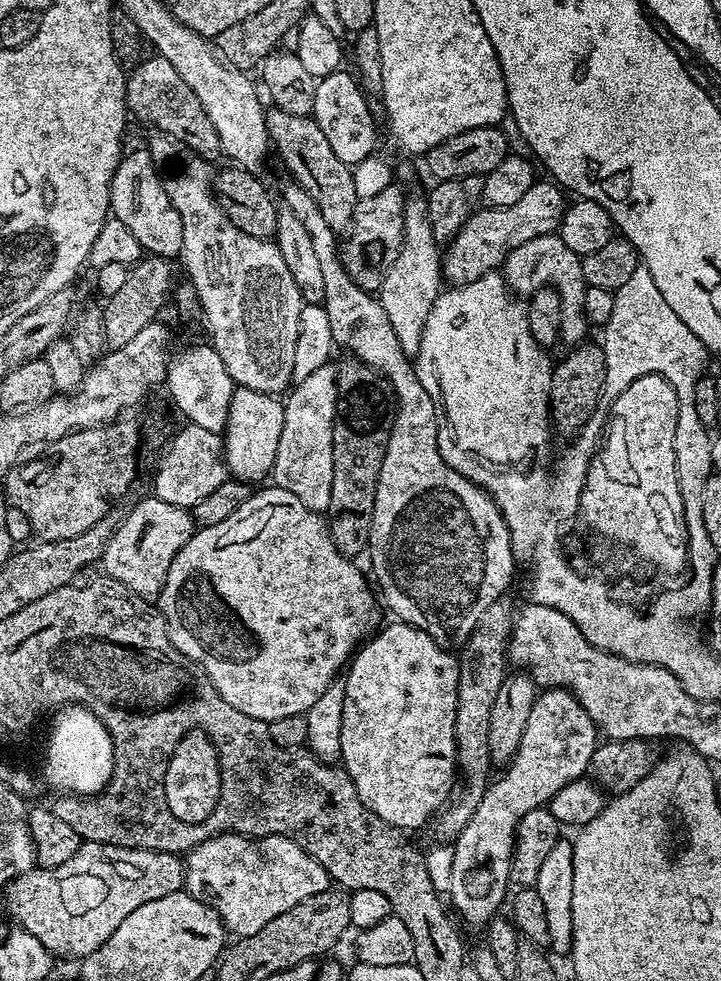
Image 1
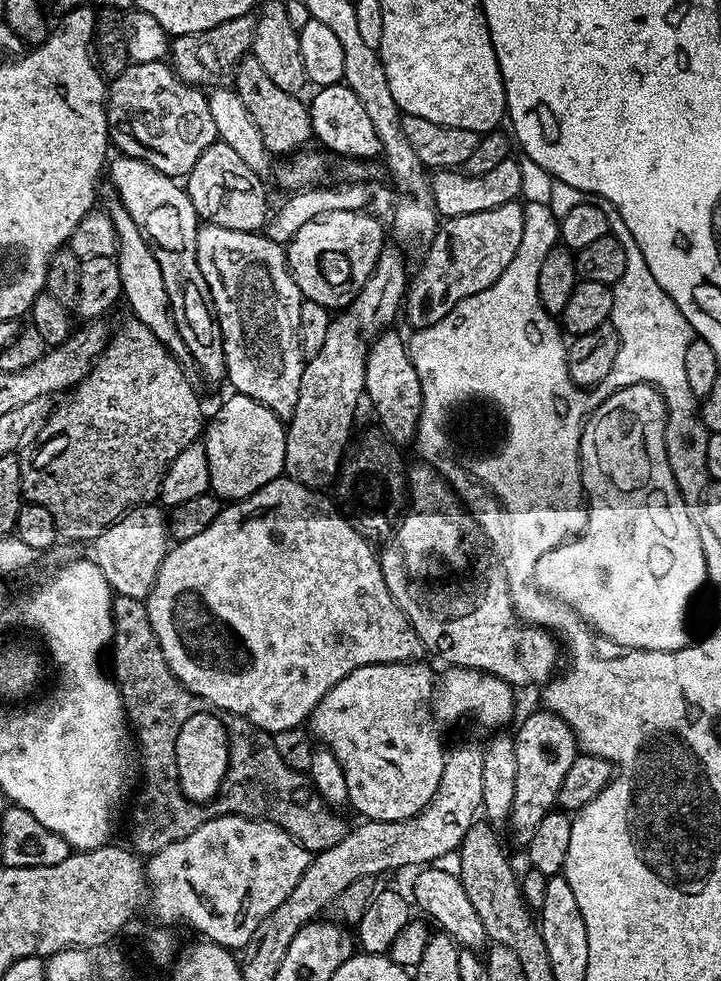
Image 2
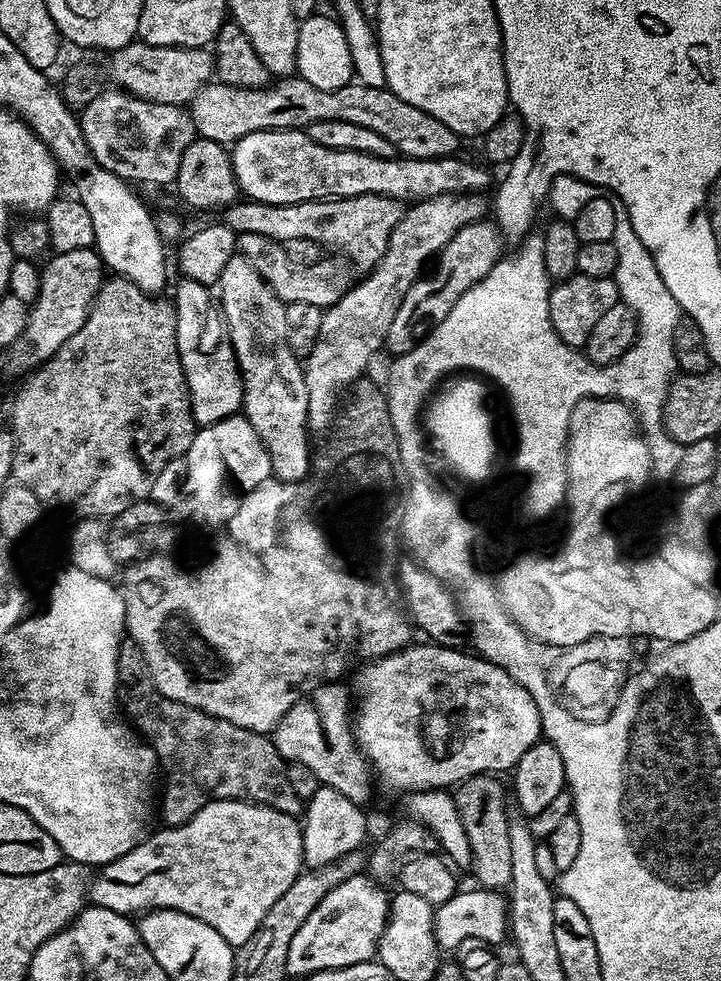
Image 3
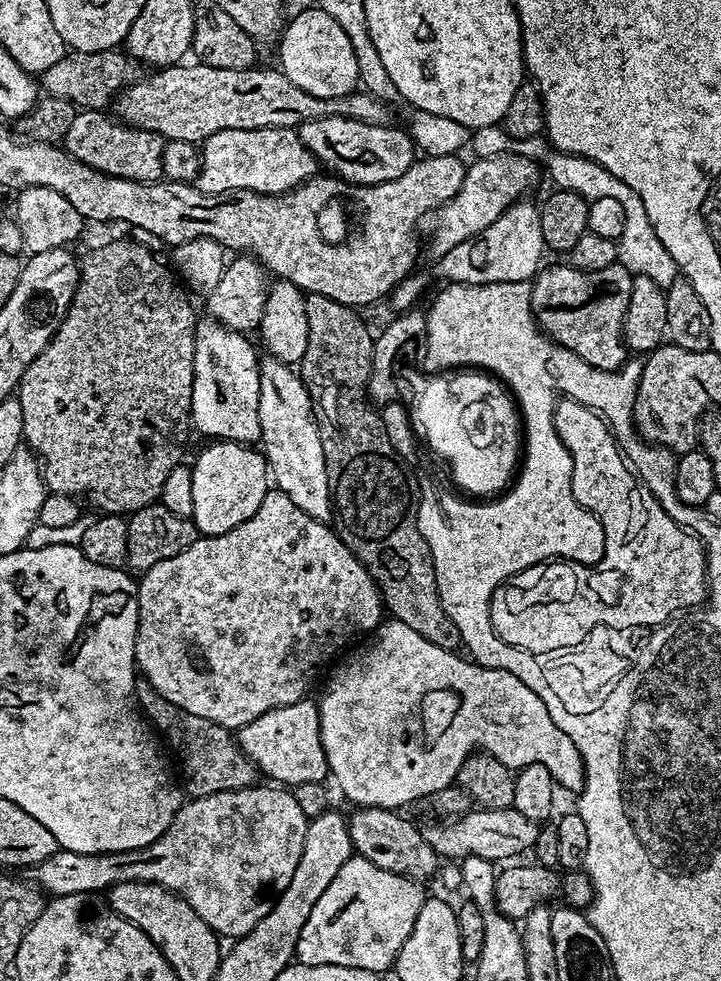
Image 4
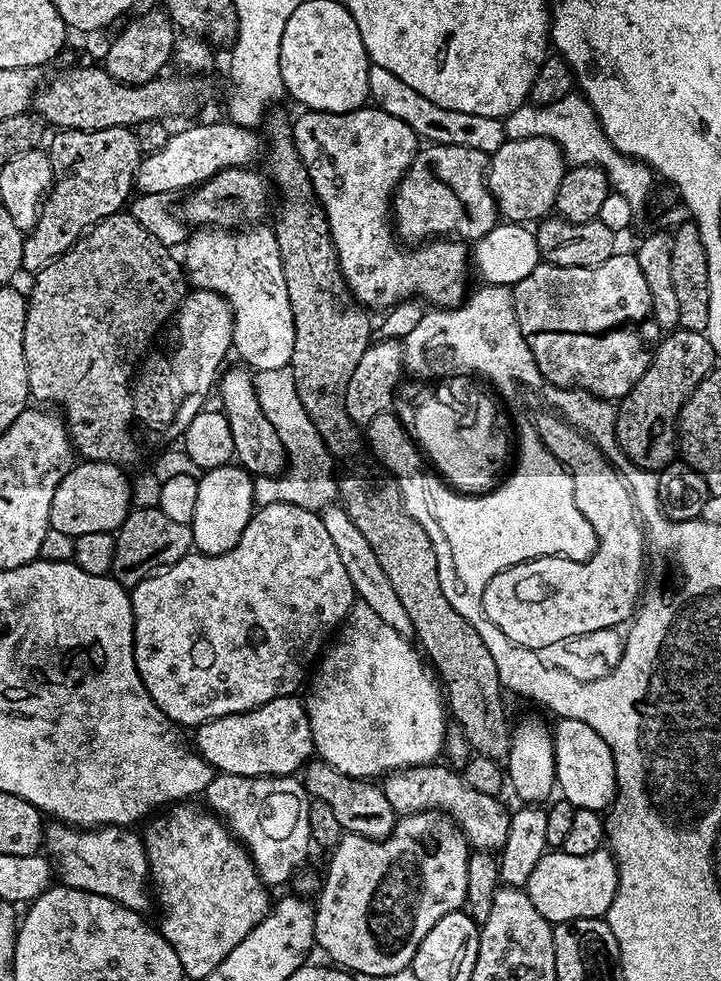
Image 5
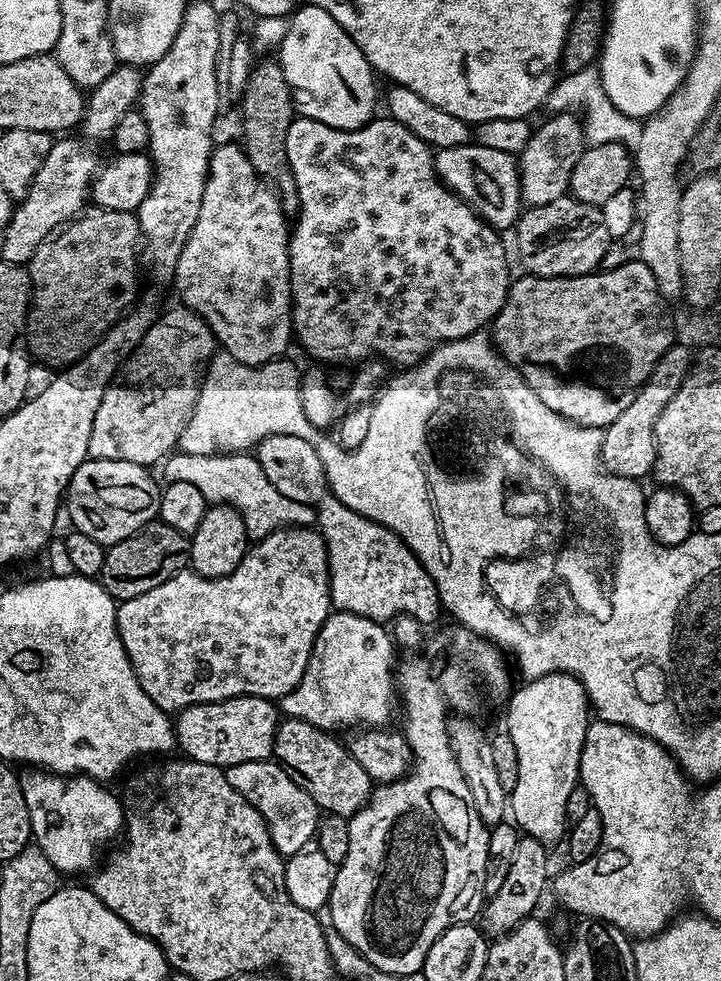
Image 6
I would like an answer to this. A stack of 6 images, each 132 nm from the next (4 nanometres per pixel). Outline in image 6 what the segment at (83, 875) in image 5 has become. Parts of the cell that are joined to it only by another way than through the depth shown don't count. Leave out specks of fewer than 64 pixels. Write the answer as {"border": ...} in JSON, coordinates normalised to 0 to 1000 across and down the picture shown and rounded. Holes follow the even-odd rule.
{"border":[[[44,781],[29,786],[26,792],[31,813],[36,813],[36,826],[42,826],[47,860],[69,875],[79,889],[126,890],[140,876],[139,867],[172,847],[168,812],[123,791],[82,791]]]}

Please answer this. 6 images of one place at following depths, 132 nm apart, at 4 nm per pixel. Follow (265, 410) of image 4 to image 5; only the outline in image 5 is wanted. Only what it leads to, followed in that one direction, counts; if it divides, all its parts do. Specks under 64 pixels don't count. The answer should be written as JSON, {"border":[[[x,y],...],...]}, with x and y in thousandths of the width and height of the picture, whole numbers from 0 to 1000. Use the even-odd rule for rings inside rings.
{"border":[[[456,516],[448,519],[447,525],[452,540],[458,543],[458,549],[463,551],[463,558],[474,568],[474,577],[480,577],[480,585],[485,585],[485,593],[491,597],[498,615],[513,618],[513,622],[519,622],[519,626],[524,626],[524,630],[530,630],[535,638],[546,638],[552,646],[567,650],[576,649],[569,626],[563,626],[563,621],[558,618],[552,606],[548,604],[546,597],[541,597],[541,589],[535,589],[535,581],[530,581],[530,576],[524,574],[513,552],[508,552],[508,547],[498,542],[497,536],[485,532],[477,517]]]}

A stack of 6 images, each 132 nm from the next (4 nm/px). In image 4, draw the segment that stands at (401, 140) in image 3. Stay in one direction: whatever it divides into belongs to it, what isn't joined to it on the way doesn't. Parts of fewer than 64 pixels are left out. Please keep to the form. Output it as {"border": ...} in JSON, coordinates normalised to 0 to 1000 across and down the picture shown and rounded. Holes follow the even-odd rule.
{"border":[[[251,63],[212,72],[212,77],[190,81],[158,103],[160,117],[184,130],[218,135],[229,144],[245,143],[276,148],[302,133],[358,133],[409,130],[454,118],[479,118],[509,126],[538,126],[540,107],[506,92],[454,102],[424,96],[397,80],[387,68],[341,71],[302,71],[276,63]]]}

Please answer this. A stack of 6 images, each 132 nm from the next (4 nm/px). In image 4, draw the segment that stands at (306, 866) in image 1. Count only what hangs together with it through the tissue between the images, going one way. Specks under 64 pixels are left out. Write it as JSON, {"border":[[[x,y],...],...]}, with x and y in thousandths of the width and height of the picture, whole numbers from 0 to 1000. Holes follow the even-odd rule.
{"border":[[[351,801],[336,805],[304,807],[290,811],[273,811],[251,820],[236,842],[214,859],[179,869],[137,869],[108,871],[80,866],[69,875],[53,879],[42,886],[43,900],[68,914],[92,911],[148,910],[157,901],[169,899],[208,899],[223,901],[237,909],[245,909],[291,943],[307,956],[340,954],[369,932],[402,903],[408,887],[413,887],[413,875],[419,875],[419,858],[424,858],[427,832],[419,830],[404,806],[394,801]]]}

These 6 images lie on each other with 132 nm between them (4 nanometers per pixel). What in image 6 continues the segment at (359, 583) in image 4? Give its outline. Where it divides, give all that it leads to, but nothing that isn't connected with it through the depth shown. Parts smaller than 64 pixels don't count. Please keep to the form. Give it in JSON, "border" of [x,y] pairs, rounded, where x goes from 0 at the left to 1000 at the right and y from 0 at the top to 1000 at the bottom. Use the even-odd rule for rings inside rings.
{"border":[[[406,536],[386,542],[376,542],[362,550],[354,551],[338,564],[336,573],[330,573],[327,580],[308,589],[286,589],[273,583],[257,581],[241,585],[225,597],[214,597],[214,601],[202,601],[202,606],[191,606],[191,610],[165,613],[161,617],[161,637],[164,646],[169,650],[169,659],[189,685],[191,695],[202,707],[230,727],[248,728],[254,722],[270,718],[301,718],[319,712],[331,709],[370,709],[373,712],[391,712],[399,705],[411,704],[413,695],[427,678],[427,672],[436,659],[436,650],[441,642],[452,634],[455,625],[462,623],[455,596],[455,562],[449,556],[442,541],[427,536]]]}

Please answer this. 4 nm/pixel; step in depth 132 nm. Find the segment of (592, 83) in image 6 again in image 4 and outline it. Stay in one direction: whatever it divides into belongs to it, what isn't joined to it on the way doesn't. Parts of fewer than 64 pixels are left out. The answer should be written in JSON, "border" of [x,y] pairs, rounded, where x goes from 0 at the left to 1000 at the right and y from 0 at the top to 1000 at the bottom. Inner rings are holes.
{"border":[[[687,125],[659,131],[653,136],[652,151],[659,155],[656,158],[664,162],[691,158],[714,158],[735,160],[745,165],[752,163],[752,169],[759,180],[761,177],[764,183],[770,187],[767,189],[773,193],[791,194],[817,206],[829,202],[853,202],[857,206],[863,206],[863,214],[868,214],[868,230],[864,231],[854,250],[859,269],[870,277],[902,283],[914,294],[925,296],[940,284],[940,274],[935,265],[929,263],[924,251],[918,251],[902,222],[896,222],[896,214],[890,210],[885,198],[879,198],[879,194],[874,194],[874,190],[868,190],[861,182],[846,177],[832,166],[802,158],[791,158],[788,155],[761,152],[761,149],[753,138],[741,141],[713,142],[713,140],[702,137],[695,127]],[[756,152],[760,155],[753,163],[750,160]]]}

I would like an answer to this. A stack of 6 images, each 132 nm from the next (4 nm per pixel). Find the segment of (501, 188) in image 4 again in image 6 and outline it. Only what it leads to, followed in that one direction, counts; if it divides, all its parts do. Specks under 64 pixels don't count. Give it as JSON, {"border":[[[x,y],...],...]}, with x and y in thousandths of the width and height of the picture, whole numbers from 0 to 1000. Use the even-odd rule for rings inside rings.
{"border":[[[779,114],[764,117],[750,130],[738,136],[734,147],[718,159],[721,173],[721,202],[728,209],[745,212],[768,202],[779,202],[788,196],[788,182],[796,173],[796,165],[813,150],[810,127],[803,117]]]}

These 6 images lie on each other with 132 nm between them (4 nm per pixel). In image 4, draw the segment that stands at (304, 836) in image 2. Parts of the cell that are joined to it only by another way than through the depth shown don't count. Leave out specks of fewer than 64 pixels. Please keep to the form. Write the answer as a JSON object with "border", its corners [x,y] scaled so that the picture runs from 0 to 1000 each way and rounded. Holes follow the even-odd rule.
{"border":[[[198,691],[189,694],[189,717],[193,718],[200,733],[221,747],[236,767],[239,761],[237,770],[241,775],[244,770],[243,778],[247,780],[247,791],[252,796],[254,806],[262,812],[336,805],[356,798],[358,784],[354,777],[333,764],[326,749],[318,743],[291,736],[291,732],[258,728],[252,720],[230,716],[230,712],[225,712],[225,707],[219,707],[219,703],[214,703],[214,699],[208,699],[208,695]]]}

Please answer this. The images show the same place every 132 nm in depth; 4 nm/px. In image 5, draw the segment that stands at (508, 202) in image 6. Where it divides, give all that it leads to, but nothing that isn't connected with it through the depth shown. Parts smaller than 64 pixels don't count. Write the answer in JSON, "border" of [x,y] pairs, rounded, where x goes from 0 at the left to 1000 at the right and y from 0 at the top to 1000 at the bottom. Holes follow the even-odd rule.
{"border":[[[595,146],[588,150],[578,154],[544,201],[541,220],[551,242],[577,251],[601,243],[659,247],[680,239],[691,227],[688,203],[677,192],[680,159],[645,149]]]}

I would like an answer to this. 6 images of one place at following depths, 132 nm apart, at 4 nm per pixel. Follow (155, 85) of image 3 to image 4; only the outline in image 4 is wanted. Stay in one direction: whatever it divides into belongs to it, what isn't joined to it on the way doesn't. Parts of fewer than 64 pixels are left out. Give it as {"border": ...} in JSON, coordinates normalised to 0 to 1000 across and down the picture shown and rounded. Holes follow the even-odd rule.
{"border":[[[172,51],[148,53],[96,52],[58,74],[58,90],[75,100],[92,100],[111,112],[144,112],[190,81],[190,62]]]}

